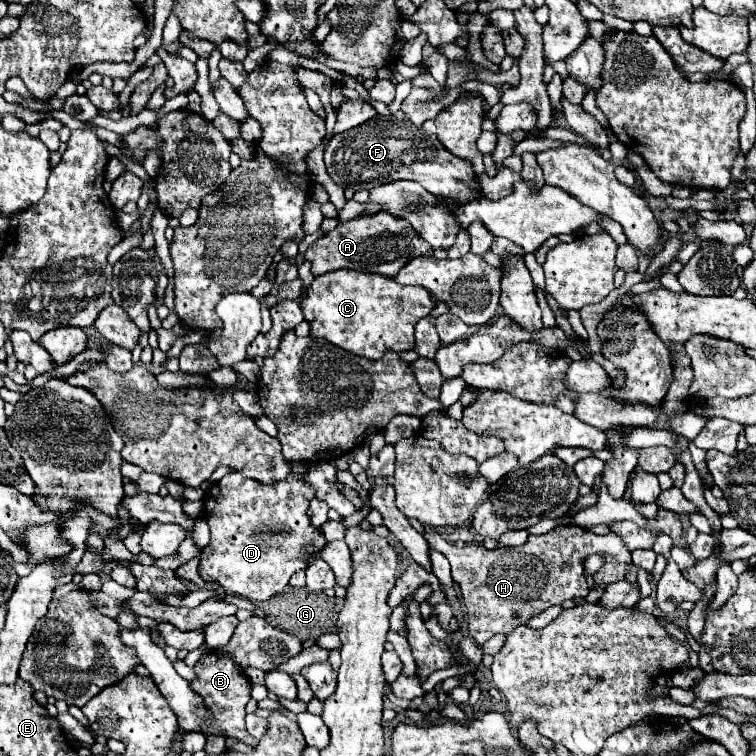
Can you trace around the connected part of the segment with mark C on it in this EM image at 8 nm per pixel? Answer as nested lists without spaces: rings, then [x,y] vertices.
[[[340,269],[328,275],[314,277],[314,281],[308,287],[306,299],[300,301],[302,311],[306,321],[310,323],[310,335],[312,337],[322,337],[344,351],[350,351],[354,355],[366,357],[366,359],[380,359],[384,351],[406,351],[414,349],[416,339],[414,339],[414,325],[418,319],[426,317],[432,313],[436,307],[432,295],[424,291],[424,287],[404,287],[402,283],[396,283],[396,279],[388,279],[386,275],[368,275],[368,273],[358,273],[358,271],[348,271]]]

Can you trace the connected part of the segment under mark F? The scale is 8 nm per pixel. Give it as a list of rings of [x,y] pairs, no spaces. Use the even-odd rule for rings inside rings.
[[[376,115],[352,131],[334,135],[324,151],[324,163],[330,179],[342,189],[352,187],[360,191],[396,179],[412,179],[420,181],[420,185],[436,197],[452,199],[456,205],[484,197],[480,183],[476,183],[472,163],[444,149],[436,135],[428,135],[422,127],[396,115]]]

